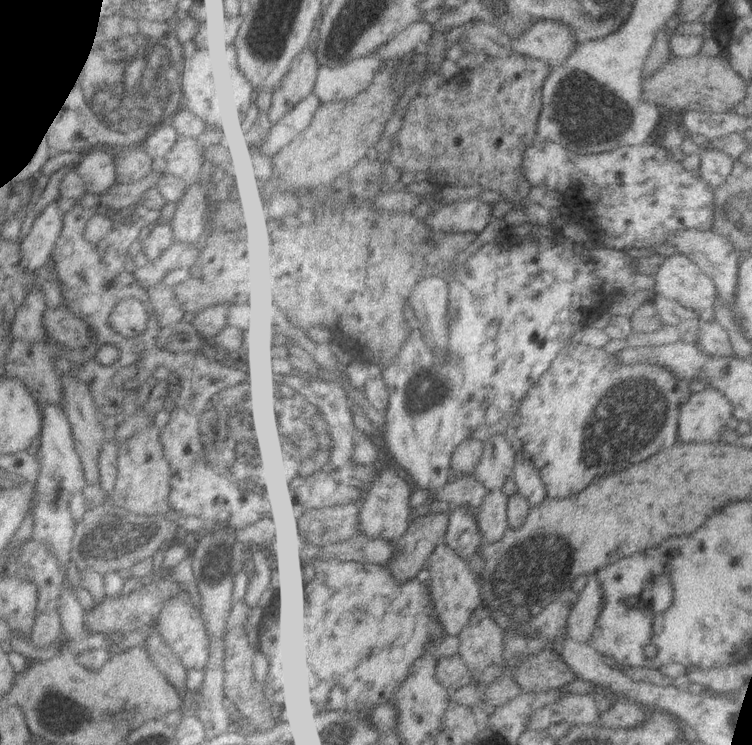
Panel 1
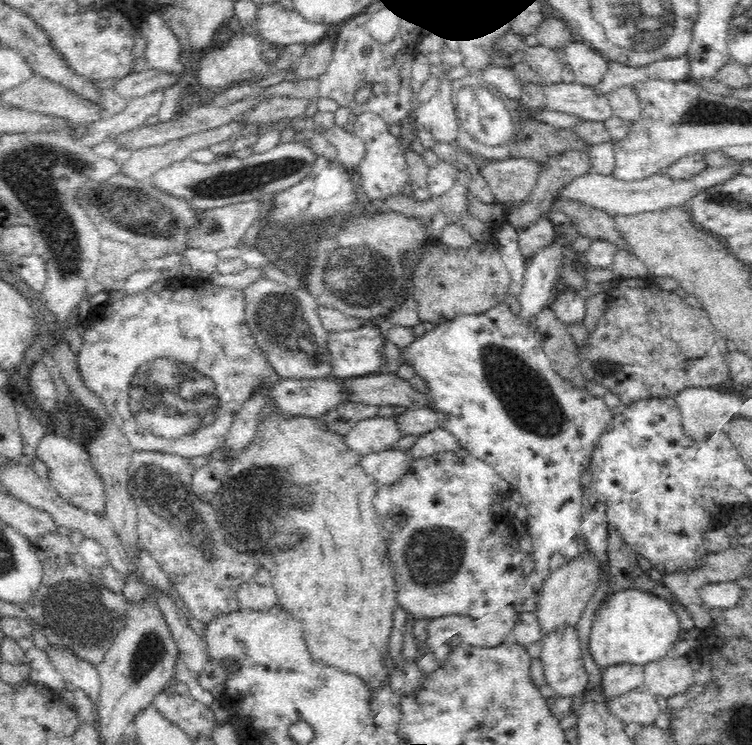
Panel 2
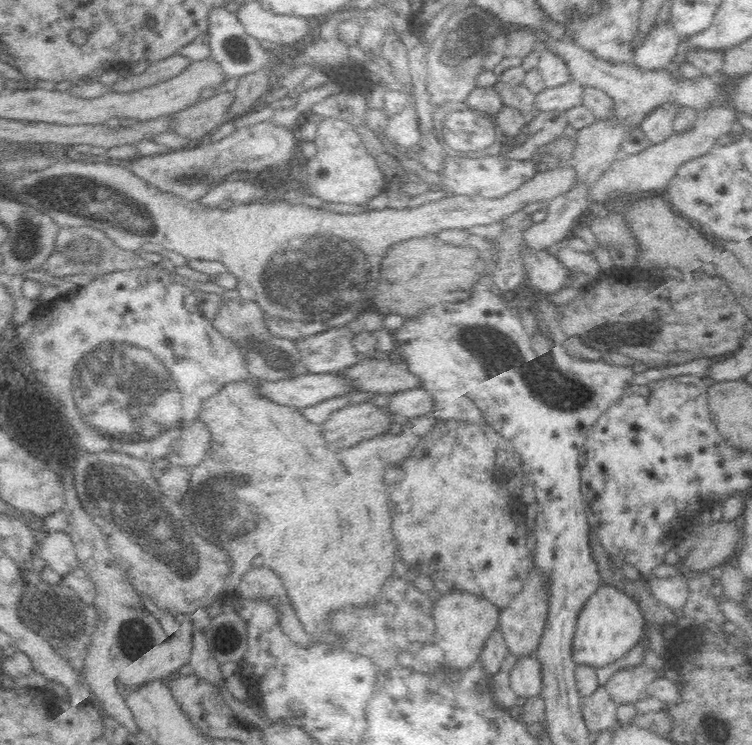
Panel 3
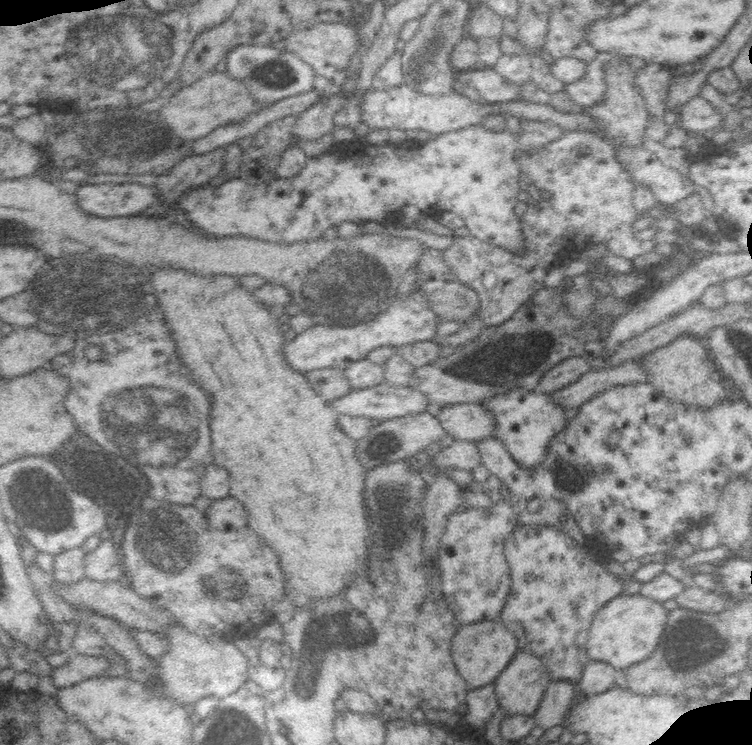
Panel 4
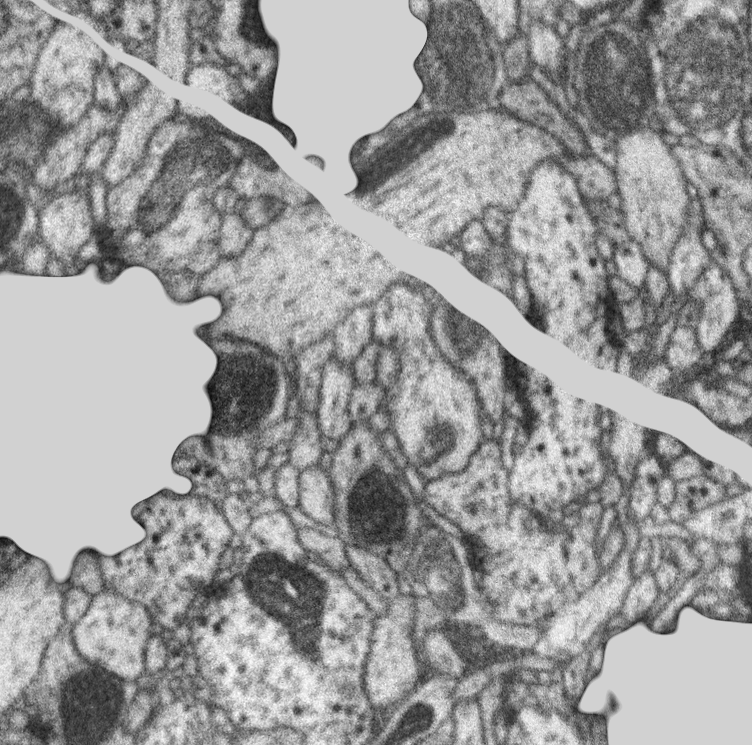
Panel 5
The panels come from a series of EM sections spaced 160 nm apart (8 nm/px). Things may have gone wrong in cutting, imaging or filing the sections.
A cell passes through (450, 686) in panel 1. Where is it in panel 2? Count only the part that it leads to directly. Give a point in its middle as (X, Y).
(183, 533)

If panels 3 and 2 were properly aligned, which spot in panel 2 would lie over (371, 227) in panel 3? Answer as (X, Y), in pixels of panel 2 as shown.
(410, 227)

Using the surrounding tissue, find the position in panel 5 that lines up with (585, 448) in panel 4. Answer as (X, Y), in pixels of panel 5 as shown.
(297, 585)

